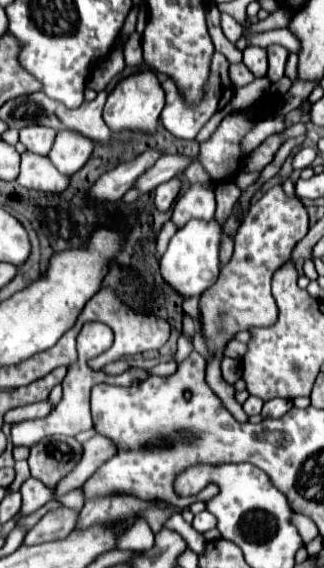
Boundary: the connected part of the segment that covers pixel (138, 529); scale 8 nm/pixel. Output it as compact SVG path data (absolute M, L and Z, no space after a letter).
M140 518L140 522L134 522L134 526L126 528L122 536L116 542L118 550L150 550L154 546L154 532L150 530L148 522Z

